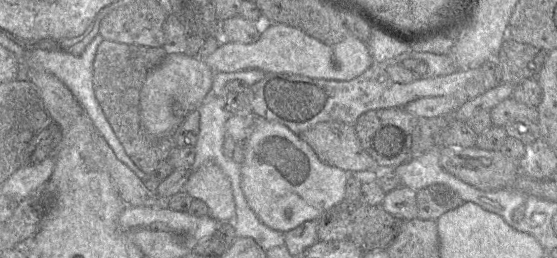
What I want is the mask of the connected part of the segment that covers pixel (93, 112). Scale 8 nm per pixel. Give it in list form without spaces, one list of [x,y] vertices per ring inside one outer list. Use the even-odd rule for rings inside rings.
[[[97,35],[90,44],[85,48],[81,55],[75,56],[65,50],[59,49],[36,49],[28,51],[28,58],[34,63],[39,64],[44,70],[56,76],[72,92],[78,102],[82,105],[87,115],[92,120],[97,131],[103,136],[107,144],[113,150],[116,157],[124,163],[136,176],[142,181],[144,186],[153,194],[156,194],[159,182],[151,174],[143,172],[128,156],[123,145],[115,135],[109,124],[94,92],[93,85],[93,64],[96,57],[97,49],[100,43],[105,40],[101,35]]]

